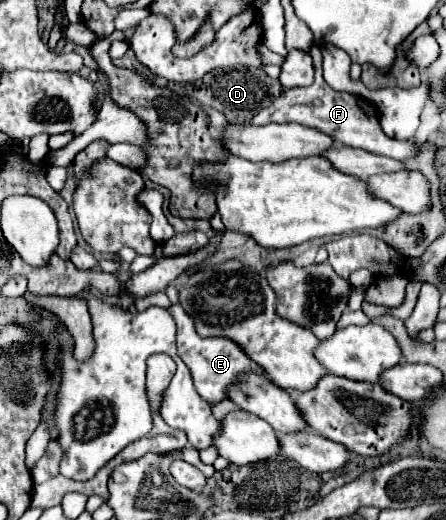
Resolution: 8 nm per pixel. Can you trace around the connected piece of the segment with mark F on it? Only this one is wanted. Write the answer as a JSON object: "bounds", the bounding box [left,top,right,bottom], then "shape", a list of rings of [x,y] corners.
{"bounds":[264,44,422,160],"shape":[[[312,44],[310,54],[314,58],[314,70],[316,70],[314,82],[304,88],[286,90],[286,98],[276,100],[276,106],[268,108],[268,114],[264,114],[266,116],[264,122],[292,122],[294,118],[296,124],[316,128],[344,146],[362,148],[366,152],[382,152],[382,156],[394,156],[398,160],[410,160],[420,154],[422,144],[416,144],[414,140],[396,140],[382,132],[378,110],[372,102],[348,92],[332,90],[326,84],[326,80],[322,78],[322,50],[318,48],[318,44]]]}

